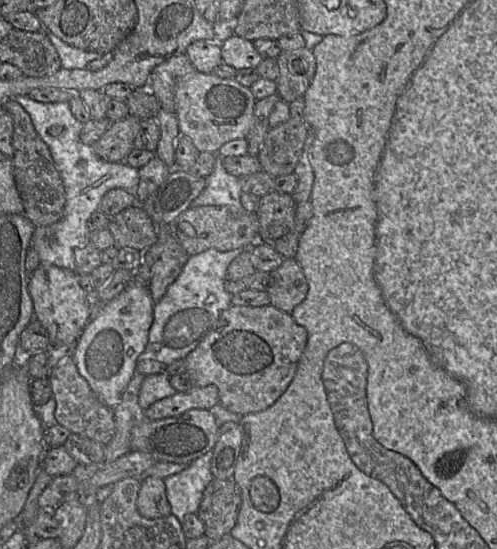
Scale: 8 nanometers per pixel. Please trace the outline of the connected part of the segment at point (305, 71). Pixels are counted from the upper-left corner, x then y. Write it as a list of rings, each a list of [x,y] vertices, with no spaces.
[[[304,47],[282,51],[276,60],[279,76],[274,81],[281,99],[290,103],[303,97],[316,71],[316,59],[312,50]]]

